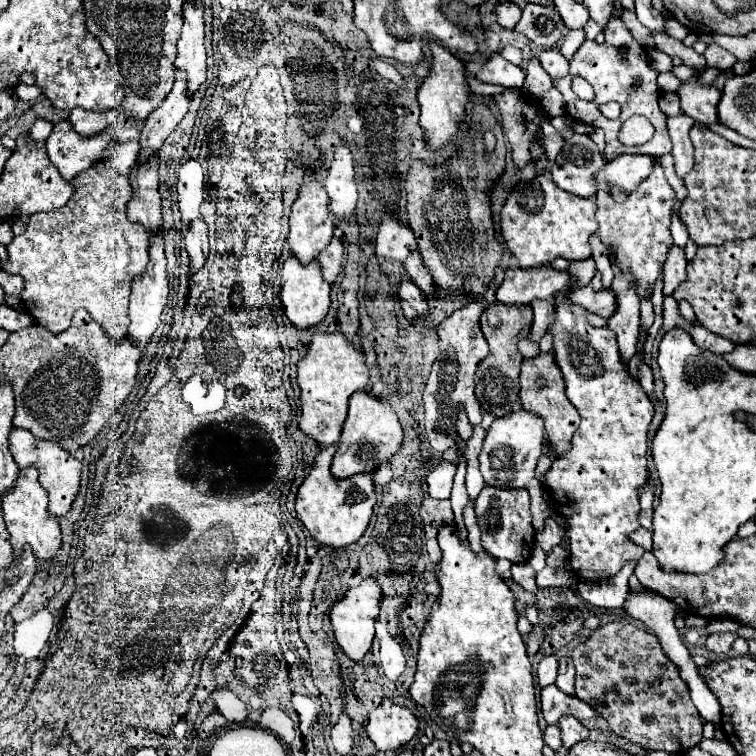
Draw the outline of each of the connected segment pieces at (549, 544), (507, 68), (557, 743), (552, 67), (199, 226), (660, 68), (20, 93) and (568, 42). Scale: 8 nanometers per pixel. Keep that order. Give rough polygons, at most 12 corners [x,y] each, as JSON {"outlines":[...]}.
{"outlines":[[[553,518],[537,532],[537,544],[545,554],[561,544],[565,530]],[[491,56],[477,72],[481,82],[521,88],[523,70]],[[559,726],[545,728],[545,744],[555,752],[561,748]],[[555,48],[539,52],[551,78],[569,72],[569,60]],[[199,218],[185,236],[185,250],[193,270],[209,254],[207,226]],[[649,50],[649,64],[657,72],[669,72],[671,58],[667,54]],[[19,84],[14,92],[19,100],[31,101],[42,94],[35,85]],[[583,28],[569,30],[561,52],[571,58],[585,40]]]}

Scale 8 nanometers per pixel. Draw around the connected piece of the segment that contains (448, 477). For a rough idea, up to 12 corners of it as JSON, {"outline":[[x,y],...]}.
{"outline":[[441,460],[425,478],[429,496],[447,500],[455,470]]}

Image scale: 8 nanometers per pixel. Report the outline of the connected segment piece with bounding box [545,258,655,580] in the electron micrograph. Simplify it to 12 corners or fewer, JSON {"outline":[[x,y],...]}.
{"outline":[[555,294],[555,364],[581,414],[547,488],[581,580],[643,548],[637,488],[655,410],[609,328]]}

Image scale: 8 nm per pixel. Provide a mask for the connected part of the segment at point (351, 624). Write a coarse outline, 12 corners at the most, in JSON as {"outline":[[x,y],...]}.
{"outline":[[367,578],[331,610],[341,650],[361,662],[375,638],[381,588]]}

